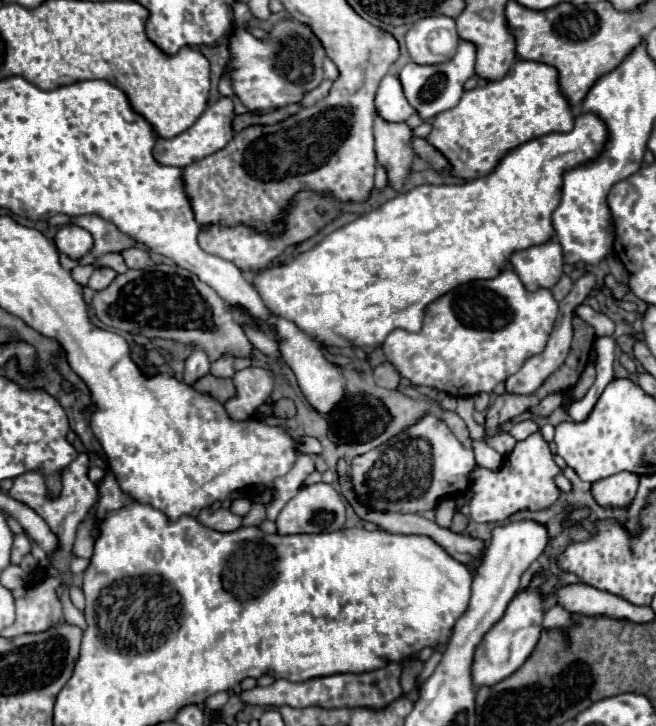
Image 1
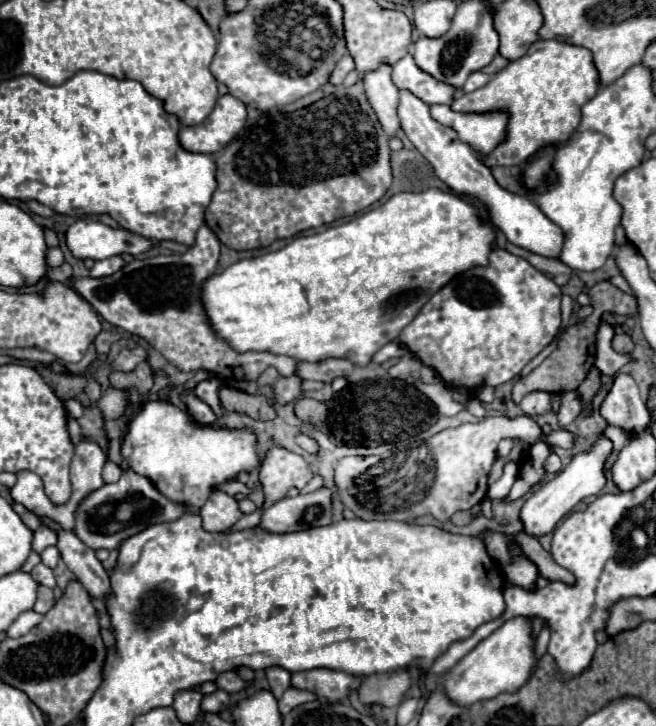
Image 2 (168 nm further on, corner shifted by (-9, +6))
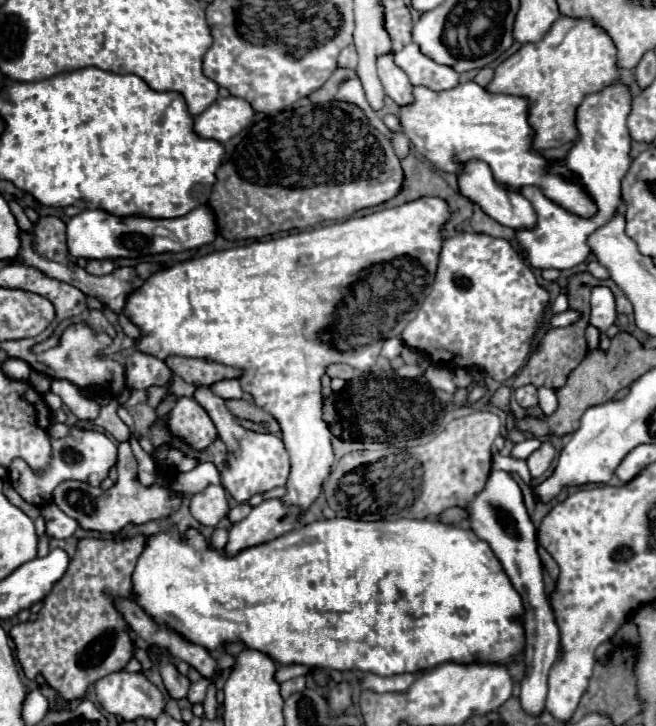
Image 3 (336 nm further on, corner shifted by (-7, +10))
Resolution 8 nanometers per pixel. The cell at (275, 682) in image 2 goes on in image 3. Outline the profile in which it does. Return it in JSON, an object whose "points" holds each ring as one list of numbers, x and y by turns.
{"points":[[294,664,294,666,278,666,276,668,276,674,274,674,274,678,276,678,276,682,278,684,282,684,282,682,286,682,286,680,290,680,290,678,296,678,296,676,306,676,308,674,308,666,298,666,298,664]]}

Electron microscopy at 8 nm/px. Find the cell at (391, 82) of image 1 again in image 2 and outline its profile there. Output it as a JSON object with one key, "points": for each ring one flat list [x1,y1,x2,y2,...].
{"points":[[412,54,404,56,400,62,394,64,394,72,392,72,392,80,398,88,406,88,412,90,412,94,416,94,420,100,424,100,426,104,452,104,456,88,436,80,434,76,430,76,428,72,420,70,412,58]]}

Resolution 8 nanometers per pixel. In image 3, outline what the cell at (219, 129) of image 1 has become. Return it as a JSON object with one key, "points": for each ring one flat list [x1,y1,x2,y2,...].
{"points":[[236,96,218,98,194,118,194,132,208,140,226,142,251,124,253,117,254,110,246,100]]}

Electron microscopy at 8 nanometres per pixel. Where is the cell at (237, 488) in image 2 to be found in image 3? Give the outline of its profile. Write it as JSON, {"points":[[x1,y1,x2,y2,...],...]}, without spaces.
{"points":[[128,440,118,444,118,456,120,456,118,480,112,488,102,490,100,486,94,488,86,482,68,480,68,482,62,482,54,490,54,504,64,514,74,518,82,530,94,530,94,532,100,532,100,534,114,534,114,532,122,530,126,524,140,526,140,524,148,524,148,522,170,520,170,516,174,512,178,512,180,506,182,506,180,494,176,494,170,486,164,486,160,482,144,486,138,480,138,460,136,460]]}

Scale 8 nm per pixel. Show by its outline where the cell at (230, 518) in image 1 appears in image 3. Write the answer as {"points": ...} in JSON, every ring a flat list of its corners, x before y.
{"points":[[208,486,204,492,194,494,190,500,192,516,204,526,216,526,222,518,226,518,228,510,230,506,224,486]]}

